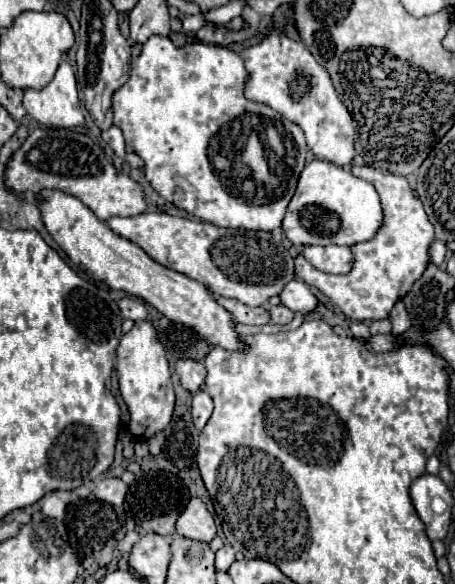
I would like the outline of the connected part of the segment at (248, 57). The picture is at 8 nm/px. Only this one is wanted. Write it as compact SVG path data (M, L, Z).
M272 29L266 39L240 51L248 79L244 95L250 101L264 103L292 123L296 123L308 141L312 153L328 163L348 167L356 155L354 151L354 119L340 101L328 71L312 57L302 41L290 39L282 29Z

